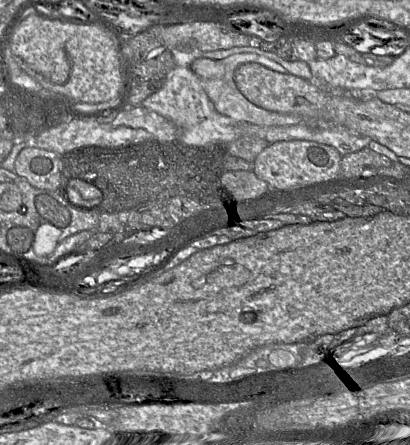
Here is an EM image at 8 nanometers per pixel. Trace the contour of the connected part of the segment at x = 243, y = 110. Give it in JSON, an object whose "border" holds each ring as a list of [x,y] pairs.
{"border":[[[237,53],[219,60],[209,58],[198,58],[191,63],[190,68],[202,81],[202,87],[205,90],[211,102],[213,103],[213,106],[215,107],[216,111],[222,115],[225,115],[236,121],[246,121],[248,123],[252,123],[259,126],[296,125],[304,121],[304,118],[300,115],[291,115],[275,111],[269,111],[260,108],[248,101],[237,89],[236,84],[234,82],[235,70],[240,65],[245,63],[257,63],[275,72],[289,73],[297,77],[303,78],[305,80],[310,80],[312,78],[312,73],[309,66],[287,65],[286,67],[285,65],[280,65],[277,62],[265,56],[253,53]]]}

